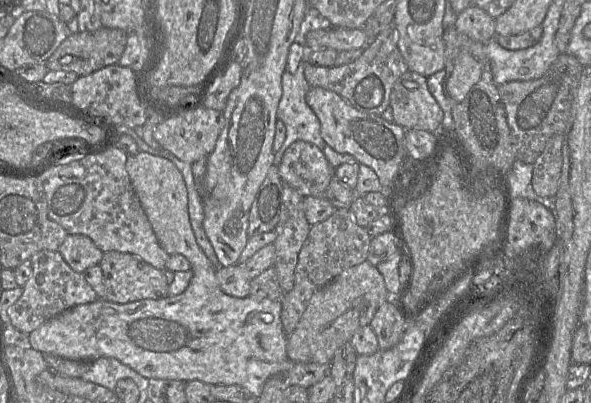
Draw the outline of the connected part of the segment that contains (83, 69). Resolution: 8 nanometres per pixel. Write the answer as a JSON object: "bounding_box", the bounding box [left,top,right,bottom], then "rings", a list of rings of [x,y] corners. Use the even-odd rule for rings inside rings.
{"bounding_box":[45,27,127,76],"rings":[[[100,27],[96,31],[69,34],[45,62],[48,70],[69,71],[86,76],[106,66],[117,64],[124,52],[127,33],[117,28]]]}

